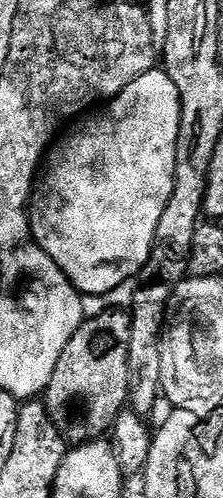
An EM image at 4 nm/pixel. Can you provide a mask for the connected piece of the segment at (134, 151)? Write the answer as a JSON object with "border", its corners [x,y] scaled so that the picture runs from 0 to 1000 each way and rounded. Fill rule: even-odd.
{"border":[[[700,139],[650,147],[632,155],[614,155],[614,163],[561,171],[561,179],[543,179],[543,187],[520,199],[493,201],[439,227],[395,229],[368,241],[377,247],[359,263],[336,263],[323,271],[300,273],[287,269],[224,297],[220,309],[202,319],[202,333],[184,343],[184,365],[152,386],[130,418],[139,426],[139,472],[166,494],[251,526],[256,534],[300,552],[305,564],[359,588],[377,592],[462,592],[529,586],[547,578],[552,568],[570,562],[601,562],[619,554],[623,542],[650,532],[650,524],[677,506],[677,494],[695,490],[704,444],[722,444],[722,428],[740,428],[740,420],[758,412],[758,396],[776,388],[807,235],[812,211],[803,209],[794,171],[776,171],[776,163],[749,153],[744,141]]]}

